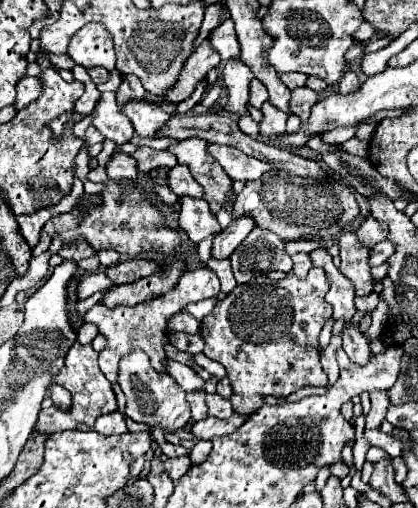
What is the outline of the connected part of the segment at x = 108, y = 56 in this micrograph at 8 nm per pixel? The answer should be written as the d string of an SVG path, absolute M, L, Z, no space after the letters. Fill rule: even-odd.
M87 23L79 29L69 43L67 55L81 67L105 67L107 71L115 69L113 37L101 23Z

